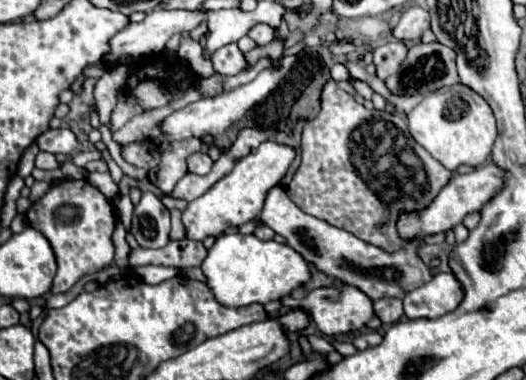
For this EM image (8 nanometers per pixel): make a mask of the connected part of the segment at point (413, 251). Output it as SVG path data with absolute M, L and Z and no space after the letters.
M275 186L269 190L265 198L265 206L261 212L261 220L275 230L279 236L287 240L287 244L303 256L307 264L313 264L317 270L325 272L327 276L351 284L359 290L363 290L371 300L379 298L403 298L407 292L415 290L417 286L429 282L431 270L423 264L423 260L417 254L419 242L407 244L405 248L397 252L385 252L379 246L373 246L347 230L335 228L315 216L309 216L301 212L285 194L281 186Z

